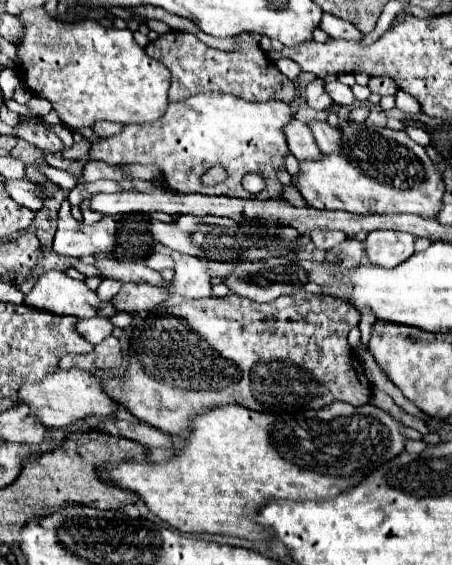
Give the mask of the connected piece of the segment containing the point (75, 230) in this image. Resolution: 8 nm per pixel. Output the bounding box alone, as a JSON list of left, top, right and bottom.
[53,199,115,257]

